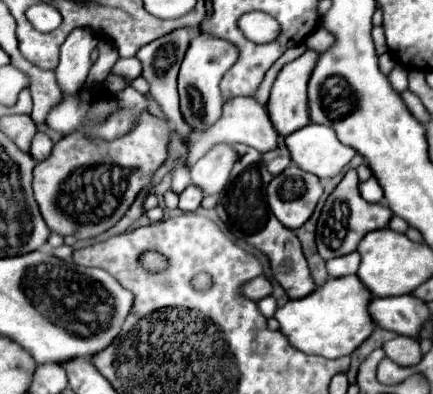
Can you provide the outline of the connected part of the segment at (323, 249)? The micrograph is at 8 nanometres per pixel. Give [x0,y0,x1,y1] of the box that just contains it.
[316,170,392,260]

